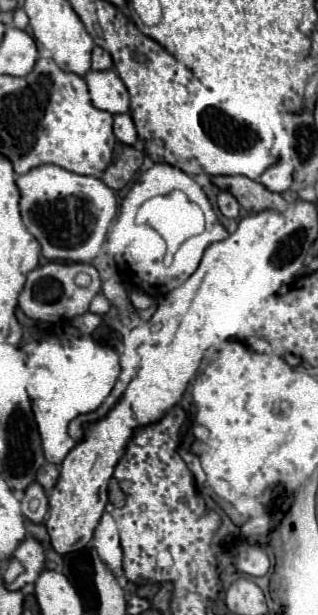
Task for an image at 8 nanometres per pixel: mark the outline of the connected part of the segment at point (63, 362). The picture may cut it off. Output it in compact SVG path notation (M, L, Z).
M67 325L59 329L55 335L43 339L27 359L27 367L31 373L33 387L39 391L51 385L51 403L35 405L35 421L43 441L43 453L49 463L61 465L65 455L75 447L75 441L67 433L67 425L81 413L95 411L103 399L111 393L117 377L119 377L119 355L107 345L99 345L97 341L83 337L75 327Z

